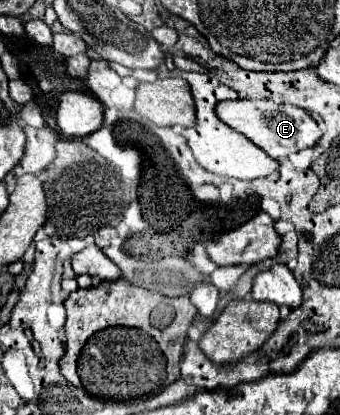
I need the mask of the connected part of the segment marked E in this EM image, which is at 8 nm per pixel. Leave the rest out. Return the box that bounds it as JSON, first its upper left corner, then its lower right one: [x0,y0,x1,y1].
[218,99,322,159]

